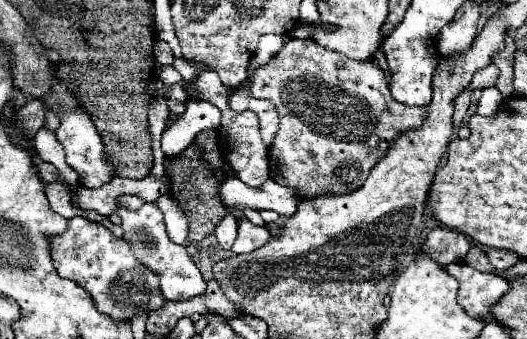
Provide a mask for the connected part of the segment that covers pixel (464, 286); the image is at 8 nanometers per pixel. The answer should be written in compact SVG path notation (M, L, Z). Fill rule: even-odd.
M466 263L446 265L446 271L454 275L460 283L458 289L458 305L472 319L490 319L492 307L508 293L510 283L498 277L496 273L482 273Z

